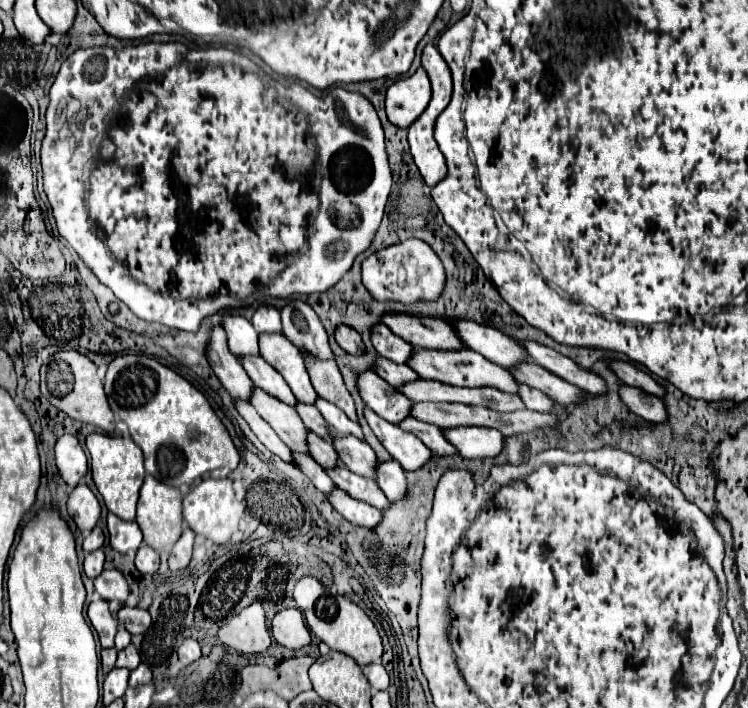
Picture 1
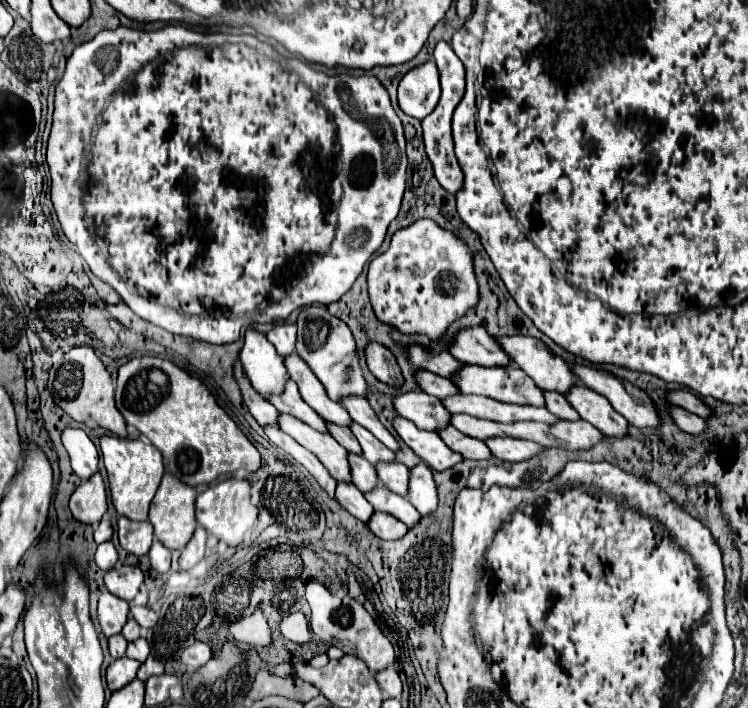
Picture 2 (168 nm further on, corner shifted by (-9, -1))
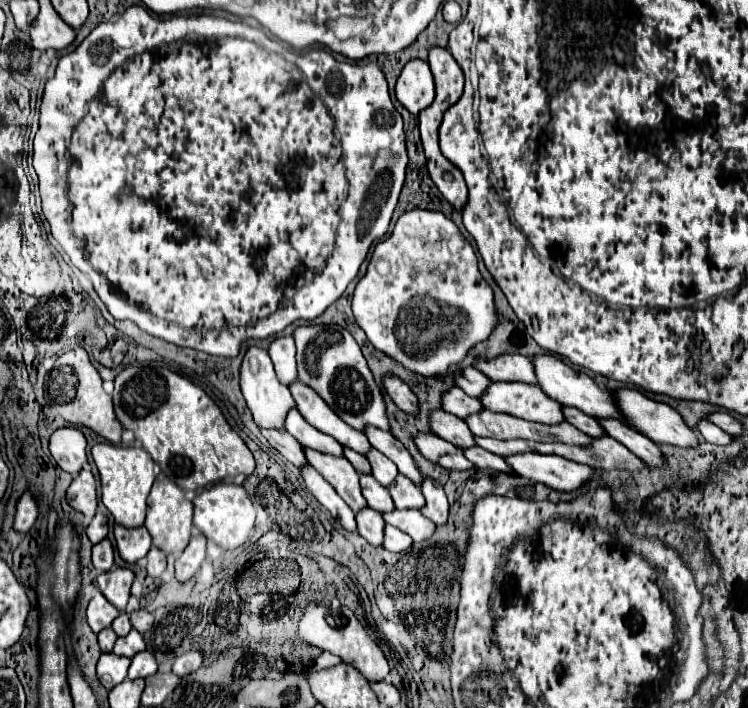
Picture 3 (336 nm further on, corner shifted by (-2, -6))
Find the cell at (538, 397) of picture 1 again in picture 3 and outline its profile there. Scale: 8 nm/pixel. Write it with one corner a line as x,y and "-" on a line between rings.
563,406
561,410
563,410
563,414
565,414
565,422
571,422
575,428
579,428
579,430
585,432
585,434
589,434
591,438
599,438
599,436
605,434
605,430
597,424
597,420
595,420
595,418
589,418
589,416
583,414
581,410
577,410
577,408
567,408
567,406

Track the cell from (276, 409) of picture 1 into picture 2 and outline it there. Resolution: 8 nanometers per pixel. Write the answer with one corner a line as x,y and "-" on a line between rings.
280,415
278,425
284,433
294,437
302,447
312,451
324,463
324,467
330,471
330,475
336,481
352,483
352,473
350,473
350,463
348,463
350,453
340,443
336,443
332,435
316,433
312,427
304,425
292,415

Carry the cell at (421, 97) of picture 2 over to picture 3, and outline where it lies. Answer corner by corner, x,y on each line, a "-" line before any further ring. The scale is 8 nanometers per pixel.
423,60
407,62
397,80
395,96
413,116
431,106
435,98
435,84
429,64

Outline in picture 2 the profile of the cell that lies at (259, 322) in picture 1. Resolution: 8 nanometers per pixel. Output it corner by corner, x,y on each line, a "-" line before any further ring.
278,325
268,331
266,337
276,347
280,357
288,357
296,351
296,325

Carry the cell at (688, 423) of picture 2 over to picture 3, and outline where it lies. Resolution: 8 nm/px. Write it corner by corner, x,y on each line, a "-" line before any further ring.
709,420
697,422
697,432
709,444
729,444
731,442
731,436
727,432
723,432
721,428
717,428
715,424
711,424

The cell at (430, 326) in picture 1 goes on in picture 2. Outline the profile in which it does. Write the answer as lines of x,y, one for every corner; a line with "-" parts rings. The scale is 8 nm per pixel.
468,327
462,329
456,335
454,345
450,345
450,353
464,361
466,365
480,365
480,367
508,367
512,365
512,359
508,353
498,345
494,337
490,337
480,327

